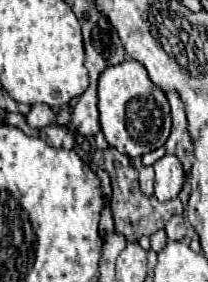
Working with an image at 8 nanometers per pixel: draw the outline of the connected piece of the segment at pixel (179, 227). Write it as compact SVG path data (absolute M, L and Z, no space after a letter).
M181 215L171 217L171 221L167 221L167 225L165 225L165 233L167 233L169 239L175 239L175 241L183 239L183 235L185 235L185 223L183 223L183 217L181 217Z

